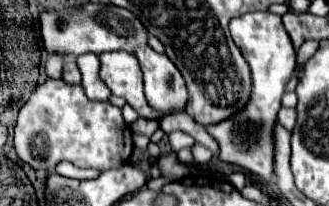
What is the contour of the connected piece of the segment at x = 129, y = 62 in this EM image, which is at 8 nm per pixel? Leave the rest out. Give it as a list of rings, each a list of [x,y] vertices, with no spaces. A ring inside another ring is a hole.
[[[109,51],[101,53],[101,79],[111,89],[113,95],[127,99],[127,103],[147,119],[161,119],[163,113],[149,107],[143,93],[141,69],[135,55],[127,51]]]

